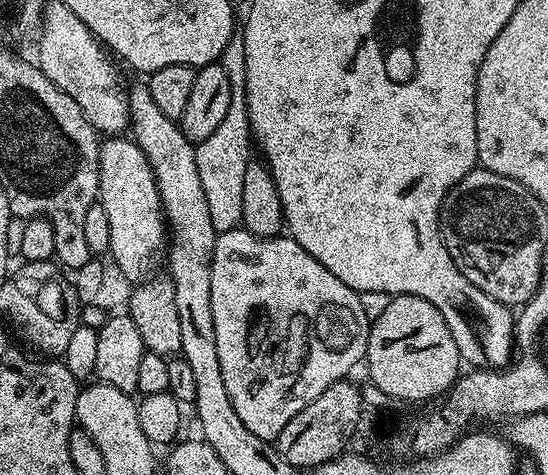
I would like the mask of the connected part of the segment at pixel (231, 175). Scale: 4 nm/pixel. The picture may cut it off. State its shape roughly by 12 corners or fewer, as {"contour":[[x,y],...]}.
{"contour":[[243,32],[218,62],[231,101],[196,145],[217,234],[237,228],[252,147]]}

